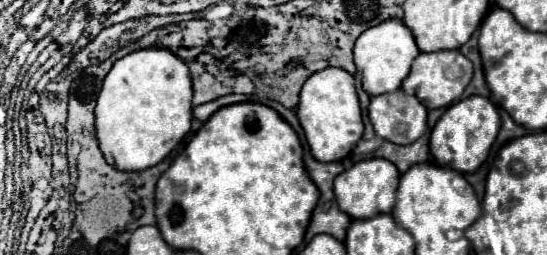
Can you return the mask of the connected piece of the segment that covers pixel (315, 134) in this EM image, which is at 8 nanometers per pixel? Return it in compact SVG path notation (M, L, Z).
M325 68L311 74L301 88L297 118L315 160L343 160L363 136L363 118L353 76L341 68Z

